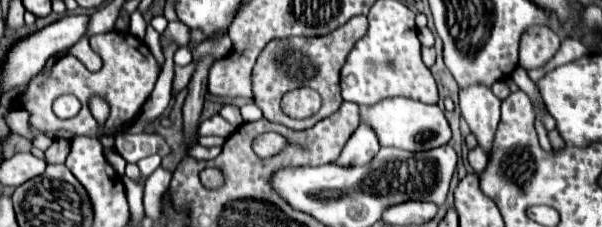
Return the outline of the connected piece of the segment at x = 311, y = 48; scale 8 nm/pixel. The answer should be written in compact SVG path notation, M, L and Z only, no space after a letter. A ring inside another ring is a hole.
M354 16L348 20L342 28L336 28L336 32L322 36L322 38L284 38L284 40L272 40L264 52L260 54L254 72L252 72L252 82L254 82L254 102L256 106L264 112L264 118L270 122L284 124L294 130L306 130L312 128L316 122L322 118L334 114L342 106L342 94L340 94L340 70L342 64L346 62L346 56L350 54L350 48L366 34L368 20L366 16ZM308 86L318 90L322 96L322 108L318 114L306 120L292 120L282 112L280 100L288 90Z

